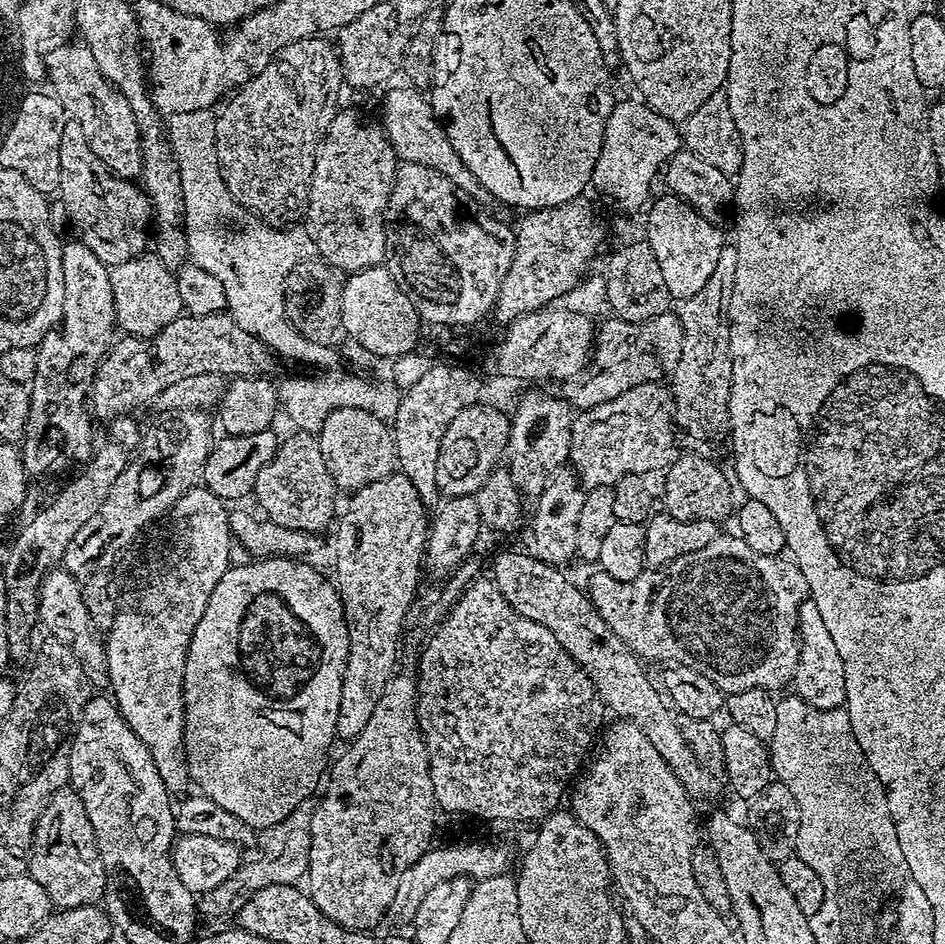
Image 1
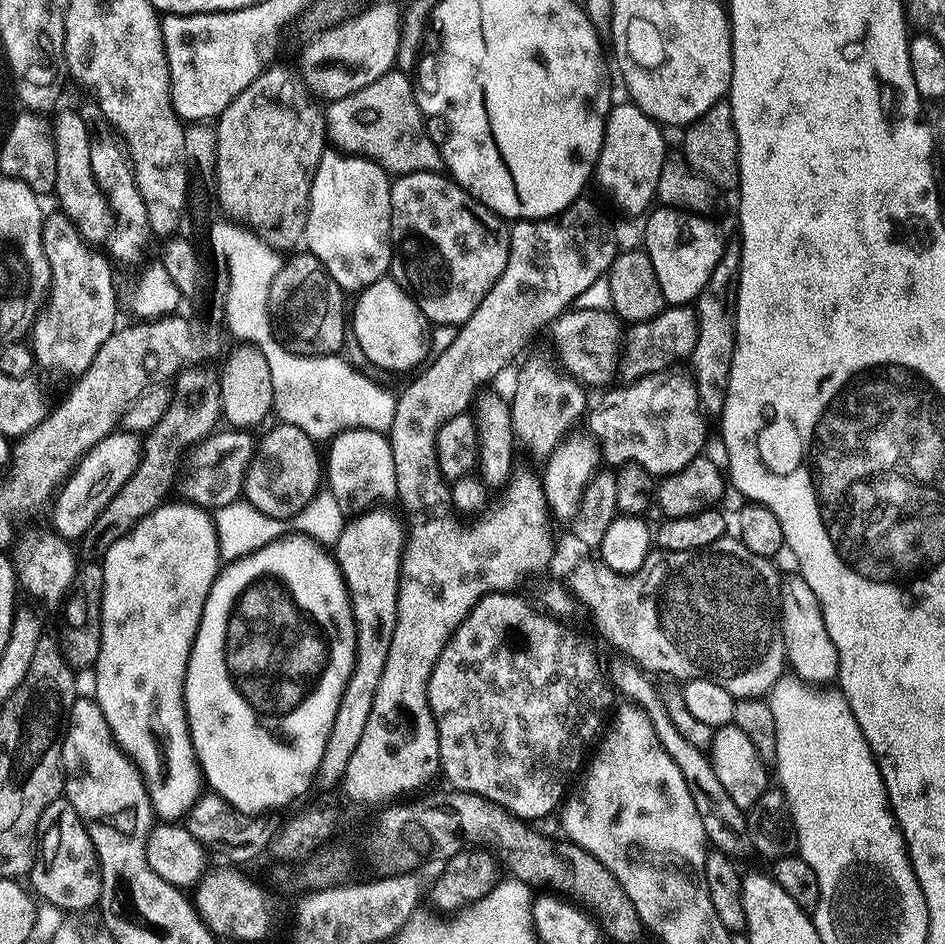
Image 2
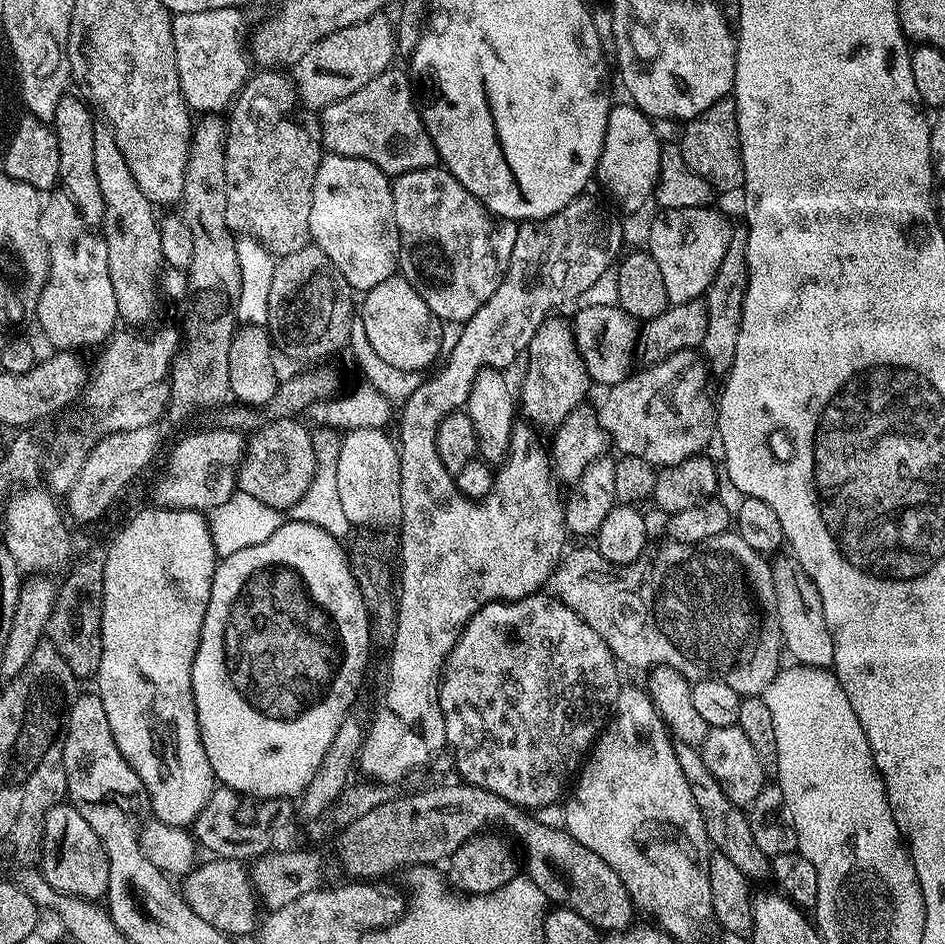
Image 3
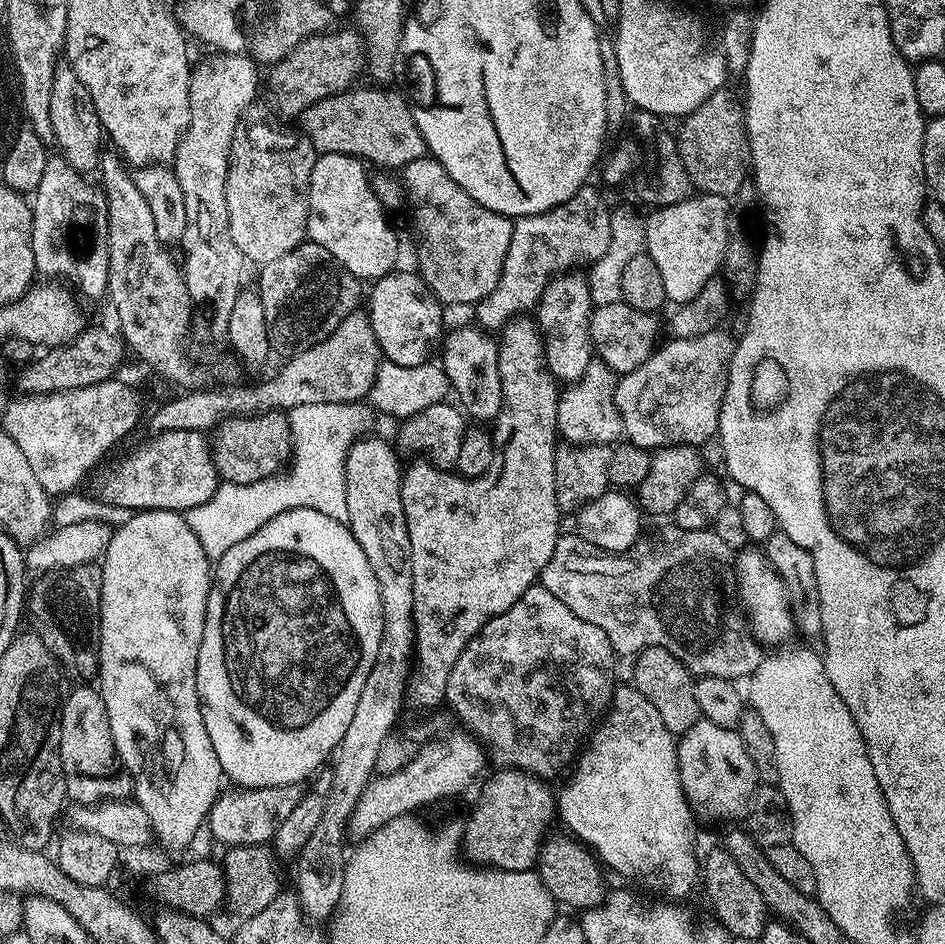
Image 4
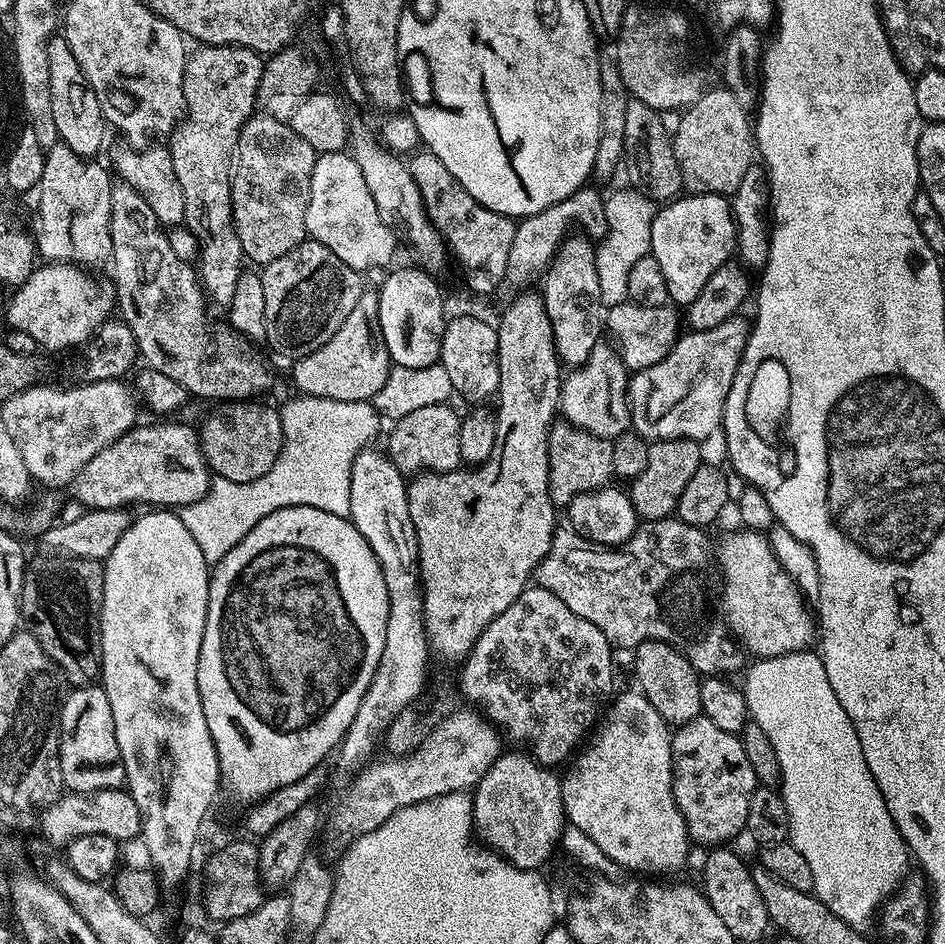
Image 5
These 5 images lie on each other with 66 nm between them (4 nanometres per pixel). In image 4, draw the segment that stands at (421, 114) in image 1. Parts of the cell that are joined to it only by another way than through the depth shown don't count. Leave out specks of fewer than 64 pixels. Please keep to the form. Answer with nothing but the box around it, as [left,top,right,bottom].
[299,86,426,170]

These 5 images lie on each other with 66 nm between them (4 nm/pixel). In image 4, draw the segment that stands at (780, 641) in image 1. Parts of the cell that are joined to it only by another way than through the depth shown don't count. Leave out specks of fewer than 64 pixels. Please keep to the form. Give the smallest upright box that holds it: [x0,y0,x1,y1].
[538,526,766,682]

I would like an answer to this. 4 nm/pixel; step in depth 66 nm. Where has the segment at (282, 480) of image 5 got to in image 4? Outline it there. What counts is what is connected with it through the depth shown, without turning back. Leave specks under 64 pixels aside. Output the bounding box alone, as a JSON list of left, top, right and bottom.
[186,402,373,562]

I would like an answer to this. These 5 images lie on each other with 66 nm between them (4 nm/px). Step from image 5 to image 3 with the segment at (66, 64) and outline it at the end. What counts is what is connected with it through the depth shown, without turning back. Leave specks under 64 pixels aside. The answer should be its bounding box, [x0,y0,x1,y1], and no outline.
[54,94,104,226]

